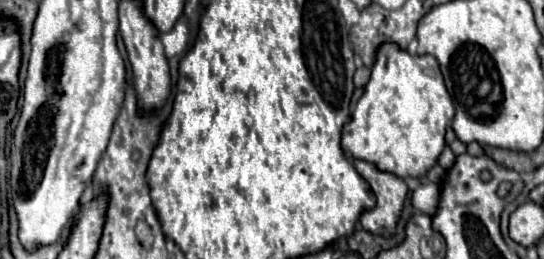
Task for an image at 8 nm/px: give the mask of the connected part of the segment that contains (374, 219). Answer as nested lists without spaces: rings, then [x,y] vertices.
[[[352,158],[354,168],[358,174],[370,184],[374,196],[376,196],[376,206],[368,208],[360,216],[360,224],[364,230],[390,236],[396,228],[408,186],[402,178],[398,178],[392,172],[384,172],[376,168],[372,162]]]

